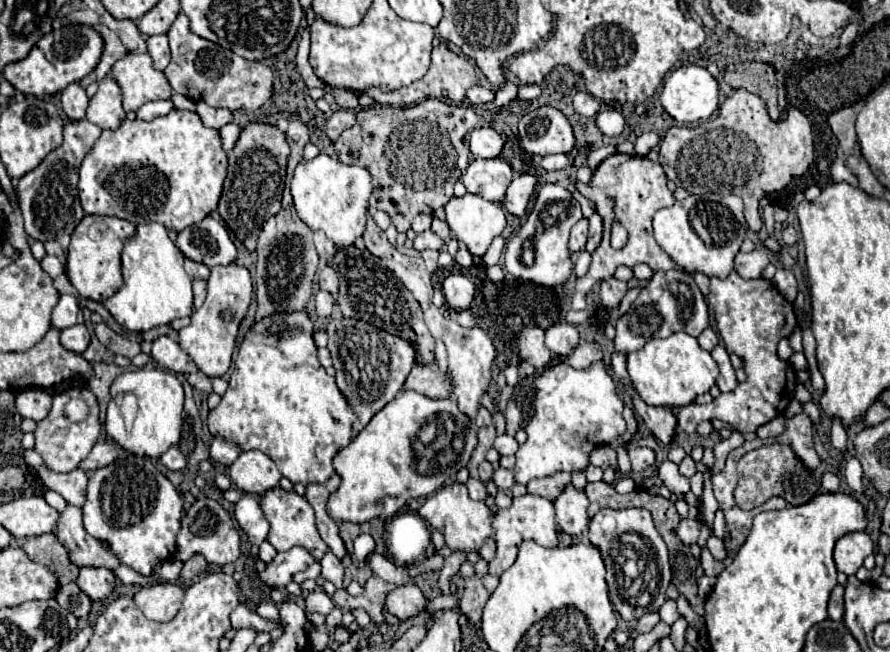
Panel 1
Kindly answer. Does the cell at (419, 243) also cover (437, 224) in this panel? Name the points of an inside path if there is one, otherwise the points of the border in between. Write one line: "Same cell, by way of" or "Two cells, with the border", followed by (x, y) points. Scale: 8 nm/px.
Two cells, with the border (431, 229), (431, 231), (434, 231), (434, 233), (436, 233), (446, 243)

